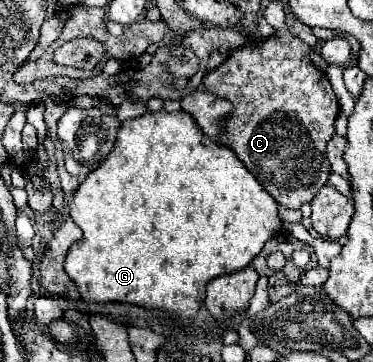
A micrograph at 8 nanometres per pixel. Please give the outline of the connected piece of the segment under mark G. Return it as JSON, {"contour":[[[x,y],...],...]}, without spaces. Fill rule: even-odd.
{"contour":[[[158,110],[158,112],[146,112],[144,116],[138,116],[138,118],[124,120],[118,130],[118,138],[116,138],[112,152],[76,188],[72,202],[70,202],[70,216],[82,228],[84,236],[82,236],[82,240],[78,240],[70,246],[64,268],[68,270],[70,278],[78,284],[80,296],[84,300],[98,300],[98,302],[118,300],[118,302],[132,302],[132,304],[140,304],[140,306],[148,306],[148,308],[162,308],[162,310],[170,312],[172,316],[176,316],[180,320],[180,324],[184,324],[184,326],[188,326],[190,320],[196,316],[196,312],[204,300],[204,288],[212,278],[230,274],[230,272],[236,272],[236,270],[242,270],[244,266],[248,266],[254,260],[254,256],[260,254],[264,244],[282,230],[278,202],[264,190],[264,186],[260,182],[256,182],[256,178],[246,170],[246,166],[238,160],[238,156],[234,152],[230,152],[226,146],[218,146],[216,142],[212,142],[202,130],[198,130],[196,120],[184,110],[180,110],[180,112],[160,112]]]}

